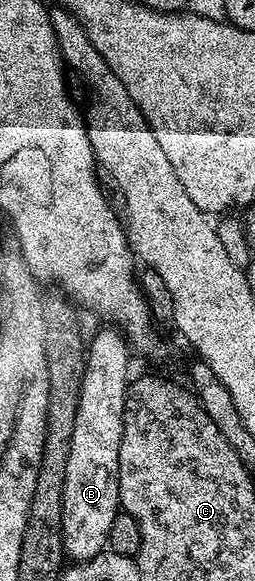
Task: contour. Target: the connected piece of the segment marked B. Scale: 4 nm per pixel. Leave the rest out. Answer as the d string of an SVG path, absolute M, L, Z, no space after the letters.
M109 330L100 332L92 341L90 339L85 352L82 391L64 472L62 549L70 561L91 559L107 550L109 530L120 512L120 441L128 390L126 370L130 367L132 351L120 331Z

